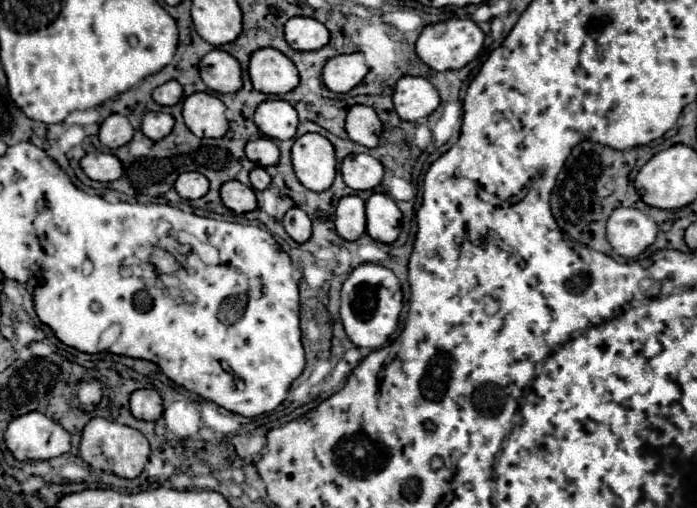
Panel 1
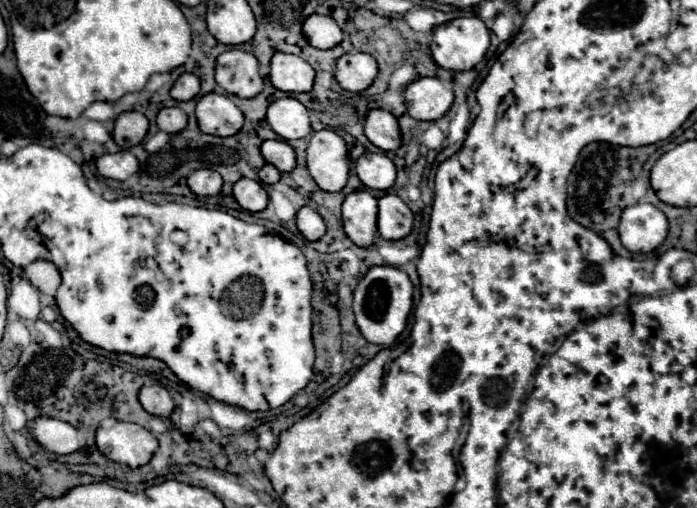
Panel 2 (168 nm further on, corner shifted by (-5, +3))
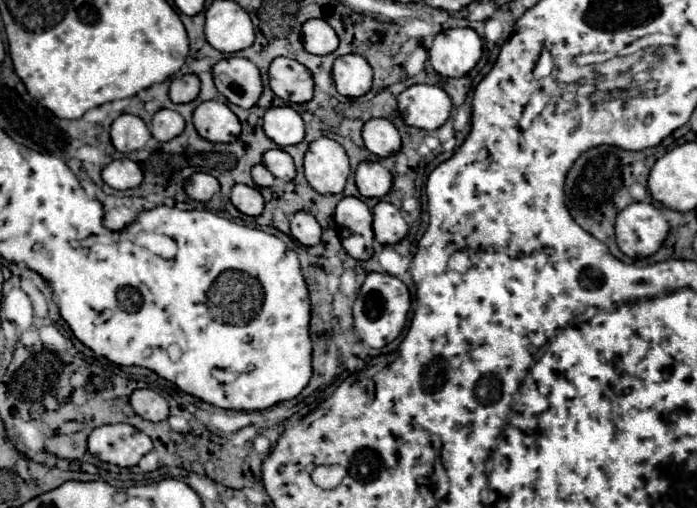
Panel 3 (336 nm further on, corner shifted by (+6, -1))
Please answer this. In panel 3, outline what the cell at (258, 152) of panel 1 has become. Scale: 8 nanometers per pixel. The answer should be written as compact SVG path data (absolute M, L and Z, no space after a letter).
M269 149L263 155L263 165L281 181L291 181L295 177L293 159L283 149Z

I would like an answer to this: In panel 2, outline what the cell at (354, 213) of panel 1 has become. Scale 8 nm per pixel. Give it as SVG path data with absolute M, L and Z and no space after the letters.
M352 191L342 205L346 235L358 247L370 247L376 237L378 201L368 191Z

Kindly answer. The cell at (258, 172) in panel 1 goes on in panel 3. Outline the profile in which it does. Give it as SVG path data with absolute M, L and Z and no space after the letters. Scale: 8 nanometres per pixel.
M259 163L259 165L253 167L253 181L255 181L257 187L271 187L275 183L275 177L267 171L265 165Z

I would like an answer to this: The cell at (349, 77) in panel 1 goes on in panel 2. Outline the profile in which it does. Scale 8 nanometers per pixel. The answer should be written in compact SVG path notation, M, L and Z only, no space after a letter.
M346 53L338 59L336 79L346 91L364 91L378 73L376 59L368 53Z

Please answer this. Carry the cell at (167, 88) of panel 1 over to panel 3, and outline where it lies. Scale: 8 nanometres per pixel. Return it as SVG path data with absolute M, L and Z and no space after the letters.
M179 75L171 81L169 99L173 103L189 103L199 93L199 79L197 75Z

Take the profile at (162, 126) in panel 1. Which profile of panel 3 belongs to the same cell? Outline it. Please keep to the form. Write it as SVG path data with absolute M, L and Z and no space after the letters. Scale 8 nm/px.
M159 109L151 121L151 135L157 141L169 141L177 137L183 131L183 127L185 127L185 121L177 111Z

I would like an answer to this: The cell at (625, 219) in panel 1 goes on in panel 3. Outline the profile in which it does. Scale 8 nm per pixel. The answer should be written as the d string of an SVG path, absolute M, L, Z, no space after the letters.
M631 203L617 215L615 237L627 257L653 255L669 233L669 223L657 207L649 203Z

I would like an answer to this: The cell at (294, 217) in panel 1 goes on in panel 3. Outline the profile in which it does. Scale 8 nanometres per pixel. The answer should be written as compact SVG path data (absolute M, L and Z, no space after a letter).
M297 211L291 217L291 235L301 245L317 245L317 241L321 241L321 227L311 213Z

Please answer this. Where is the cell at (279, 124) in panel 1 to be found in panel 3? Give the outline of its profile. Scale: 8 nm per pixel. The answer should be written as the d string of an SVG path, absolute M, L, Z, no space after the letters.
M289 105L269 107L263 115L263 129L269 139L273 139L279 147L297 145L305 137L303 119Z

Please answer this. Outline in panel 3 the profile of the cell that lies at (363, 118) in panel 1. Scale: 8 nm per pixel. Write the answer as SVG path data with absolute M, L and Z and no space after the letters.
M369 119L363 125L363 141L377 157L387 157L401 149L401 137L389 119Z

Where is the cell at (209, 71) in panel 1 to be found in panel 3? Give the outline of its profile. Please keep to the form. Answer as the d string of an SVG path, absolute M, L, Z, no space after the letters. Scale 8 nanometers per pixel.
M243 57L217 61L213 67L213 79L217 91L225 95L229 103L243 109L253 107L263 91L259 69Z

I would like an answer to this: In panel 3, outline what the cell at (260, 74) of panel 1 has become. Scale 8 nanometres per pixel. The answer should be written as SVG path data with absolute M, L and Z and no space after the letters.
M277 57L269 67L269 85L287 103L307 103L313 97L313 77L295 59Z

